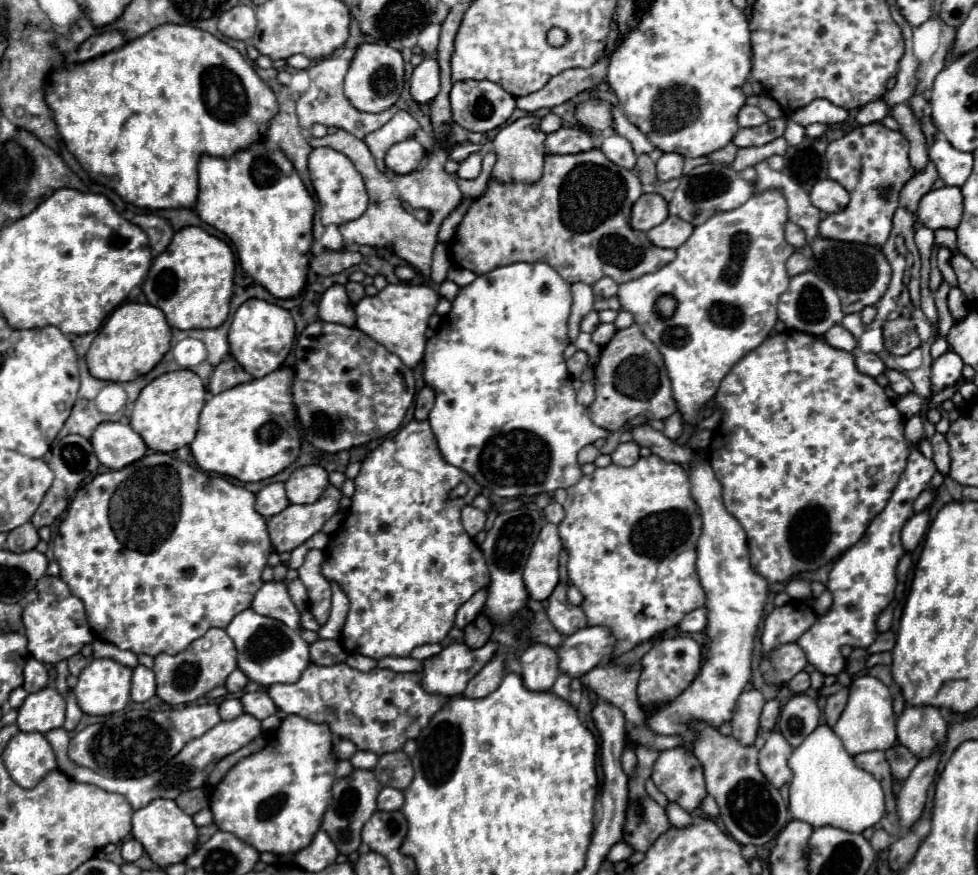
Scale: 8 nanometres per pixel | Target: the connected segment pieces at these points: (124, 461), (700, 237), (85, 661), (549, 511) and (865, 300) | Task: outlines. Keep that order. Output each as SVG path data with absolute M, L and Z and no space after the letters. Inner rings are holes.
M102 422L90 442L100 464L110 470L120 470L146 454L146 444L140 434L122 422Z
M778 190L756 194L740 208L714 214L708 222L696 226L692 236L678 248L678 256L674 262L652 274L644 274L636 280L620 284L620 306L622 310L634 314L634 320L636 324L640 324L644 336L664 356L664 364L672 382L672 398L686 424L696 424L696 416L710 402L710 398L714 398L728 370L744 354L760 346L770 336L778 320L776 302L790 282L784 264L794 252L794 248L784 240L786 222L786 200ZM656 296L672 296L678 302L678 310L674 312L674 316L662 318L656 314Z
M74 654L74 656L68 660L70 674L72 674L72 676L78 676L88 664L90 664L90 658L86 658L86 656L82 656L82 654Z
M550 504L544 508L544 516L552 524L560 524L564 520L564 508L560 504Z
M816 236L810 242L810 248L814 252L814 266L812 272L820 274L840 296L842 308L846 314L860 312L864 306L876 304L882 294L886 292L892 276L892 268L882 254L880 246L866 246L866 244L854 244L854 242L838 242L830 238Z

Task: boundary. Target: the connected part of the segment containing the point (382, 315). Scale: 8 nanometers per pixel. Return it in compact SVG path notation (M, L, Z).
M388 284L376 296L366 296L356 304L356 328L392 350L406 366L414 368L424 356L424 332L428 330L428 320L434 314L438 300L440 294L426 284Z

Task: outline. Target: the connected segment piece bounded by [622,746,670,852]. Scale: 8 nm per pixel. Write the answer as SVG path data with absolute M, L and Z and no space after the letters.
M636 746L636 756L638 756L638 766L636 766L636 774L628 782L628 808L626 808L626 824L624 824L622 840L628 846L632 846L634 850L646 852L652 846L652 842L670 828L670 822L668 822L666 810L660 804L656 804L644 790L644 782L646 782L646 778L652 772L652 766L654 766L654 762L658 758L658 752L656 750L648 750L644 746Z

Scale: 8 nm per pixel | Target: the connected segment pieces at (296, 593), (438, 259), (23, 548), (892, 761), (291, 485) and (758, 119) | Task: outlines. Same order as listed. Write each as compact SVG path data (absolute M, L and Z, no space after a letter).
M298 578L290 582L288 592L292 594L292 602L294 602L298 608L304 608L304 606L306 606L306 588L304 588L304 584L302 584Z
M438 244L434 250L434 262L432 262L432 282L436 282L436 284L444 282L450 266L452 266L452 262L448 256L448 246Z
M26 522L18 528L14 528L12 532L8 532L8 540L6 540L6 548L10 552L28 552L32 548L36 548L38 544L38 530L32 526L32 522Z
M896 744L896 746L888 748L886 750L886 760L888 760L888 764L892 768L892 776L896 780L906 780L910 770L918 762L918 758L906 746L902 746L902 744Z
M302 466L286 482L286 494L292 504L312 504L328 488L328 472L322 466Z
M742 106L738 112L738 124L740 126L760 126L768 120L770 118L758 106Z

